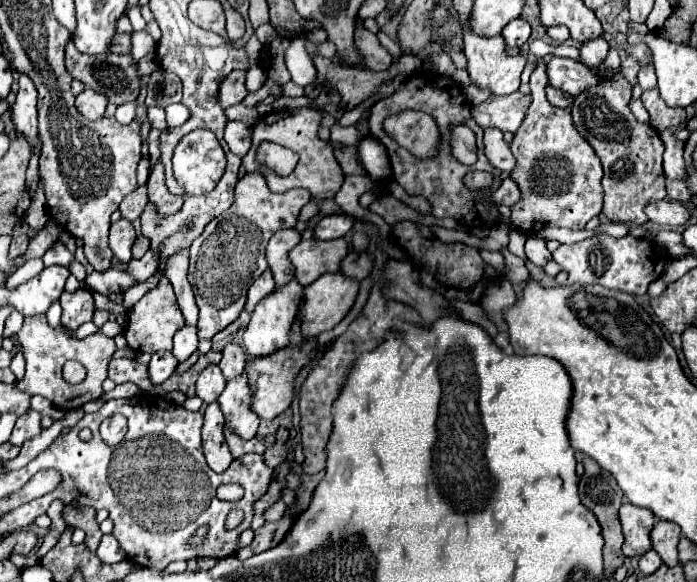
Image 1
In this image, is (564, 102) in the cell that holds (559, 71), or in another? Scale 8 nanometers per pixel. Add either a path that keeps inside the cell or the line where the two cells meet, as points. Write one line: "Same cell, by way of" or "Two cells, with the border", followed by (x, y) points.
Two cells, with the border (548, 85), (551, 85), (553, 88), (558, 88), (559, 90), (562, 90), (563, 92), (566, 92), (568, 95), (574, 97)

